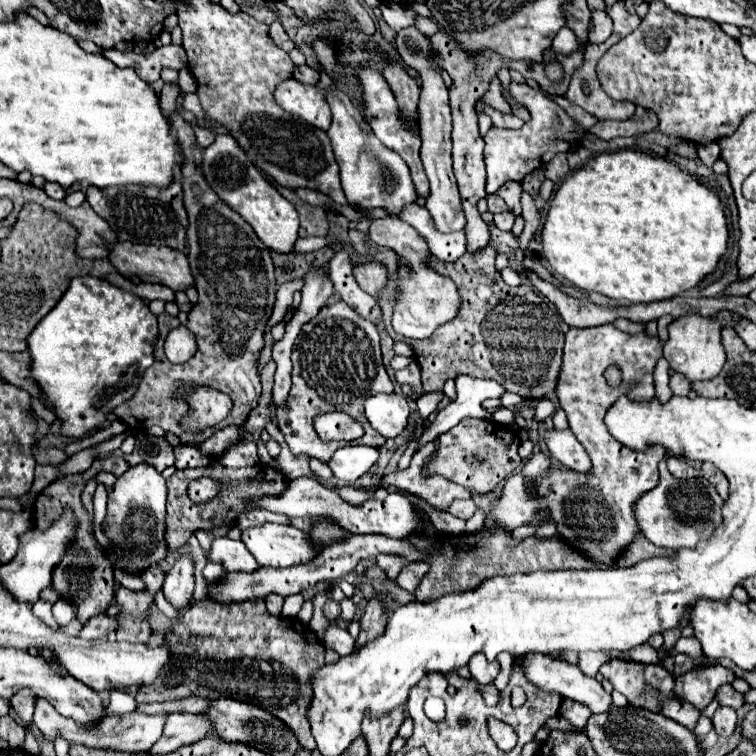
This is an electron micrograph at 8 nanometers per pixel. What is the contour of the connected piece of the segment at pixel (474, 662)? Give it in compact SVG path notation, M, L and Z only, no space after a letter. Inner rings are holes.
M474 654L472 660L470 660L470 664L468 664L468 668L470 668L472 678L476 682L480 682L480 684L492 684L494 678L498 676L498 672L500 672L498 660L488 662L484 654Z

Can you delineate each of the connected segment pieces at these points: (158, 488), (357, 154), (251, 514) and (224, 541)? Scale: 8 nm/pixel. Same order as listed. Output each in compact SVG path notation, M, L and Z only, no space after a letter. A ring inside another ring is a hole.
M136 464L128 468L114 484L108 500L108 528L106 536L112 540L112 550L120 558L120 564L130 574L138 576L138 572L146 570L152 564L158 564L166 558L166 542L164 542L164 516L166 516L166 478L150 464Z
M338 86L328 88L326 100L332 110L332 126L328 128L328 136L332 140L334 156L340 166L342 188L348 202L352 206L358 206L360 210L380 206L396 216L404 208L404 204L416 200L416 190L406 162L396 152L380 144L370 126L364 122L360 110L354 108L348 94L344 94Z
M246 510L238 516L238 522L236 526L240 530L244 528L250 528L250 526L258 526L258 524L264 524L264 522L278 522L278 524L290 524L290 520L286 516L280 516L280 514L272 514L268 510Z
M214 538L208 550L208 560L224 566L226 572L254 572L258 568L258 562L248 548L240 540L230 538Z

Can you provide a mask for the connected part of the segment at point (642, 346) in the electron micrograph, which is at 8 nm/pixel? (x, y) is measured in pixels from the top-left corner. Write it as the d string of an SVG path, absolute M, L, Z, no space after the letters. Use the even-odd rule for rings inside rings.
M612 324L594 326L594 328L570 328L566 332L564 362L562 362L562 370L560 370L560 378L558 378L558 386L556 386L556 396L558 396L560 408L568 416L568 424L570 424L572 434L586 448L586 452L592 460L592 476L580 476L578 474L578 476L556 478L556 474L546 474L544 478L540 478L540 486L536 488L540 498L534 500L526 488L526 480L522 478L522 474L516 472L514 476L510 476L504 482L504 496L502 496L500 504L490 512L490 518L486 520L486 524L488 526L496 524L496 526L502 526L506 530L514 530L514 528L530 522L536 510L550 508L550 516L558 522L558 534L564 540L568 540L578 550L586 552L592 560L600 560L604 564L610 564L638 532L632 504L638 500L638 496L642 496L644 492L648 492L650 488L654 488L658 484L658 464L664 458L666 450L662 446L652 446L646 452L634 452L634 450L622 446L618 440L612 440L610 432L606 430L604 414L606 414L608 406L612 406L616 402L616 398L624 396L624 394L630 396L632 400L652 400L654 398L652 372L654 372L654 366L656 366L660 356L662 356L662 348L658 344L658 338L648 338L644 332L630 336L630 334L616 330ZM610 364L622 366L622 386L618 386L618 388L610 388L604 382L604 370Z

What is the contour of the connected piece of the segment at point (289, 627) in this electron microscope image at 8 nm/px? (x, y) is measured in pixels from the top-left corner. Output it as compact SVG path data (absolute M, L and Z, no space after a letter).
M202 600L190 606L186 612L180 612L180 618L168 630L168 646L174 654L168 670L158 680L164 682L164 685L160 685L154 692L145 693L138 690L134 697L137 703L150 703L152 700L162 702L188 696L200 696L210 700L226 696L234 700L244 700L284 720L284 724L288 724L288 728L296 734L302 748L316 748L316 742L310 734L310 724L306 720L306 706L312 698L310 674L324 664L324 646L310 626L302 624L298 618L272 616L266 610L264 600L234 602L230 606L222 606L212 600Z

